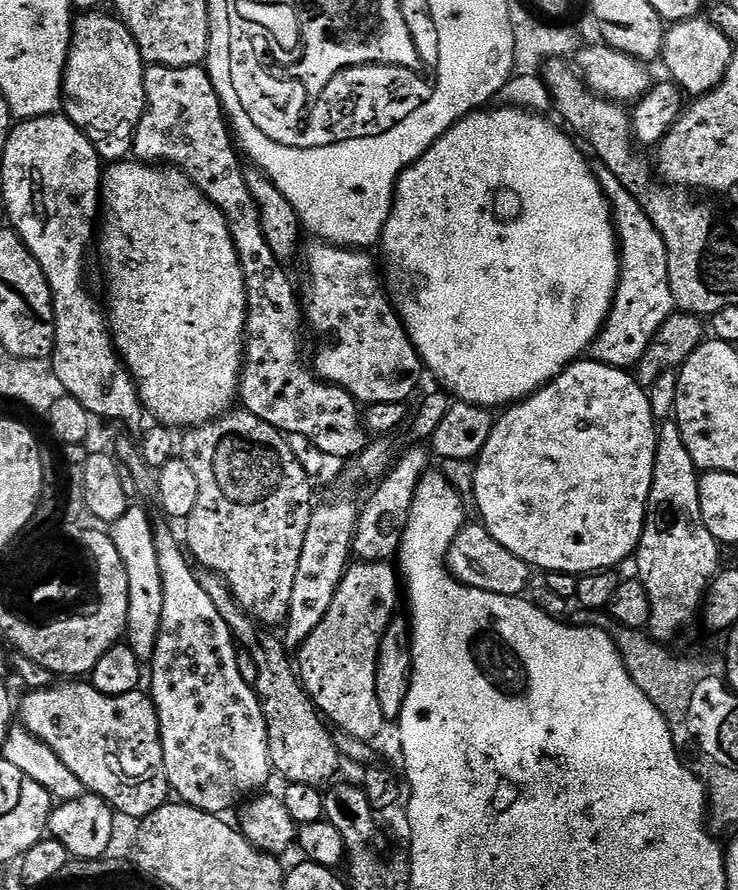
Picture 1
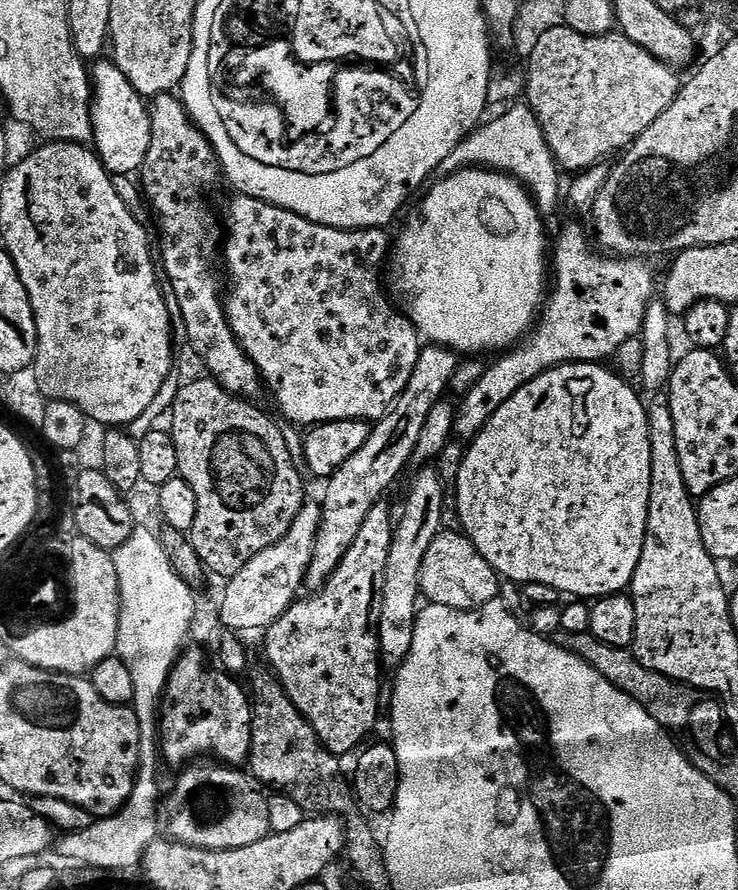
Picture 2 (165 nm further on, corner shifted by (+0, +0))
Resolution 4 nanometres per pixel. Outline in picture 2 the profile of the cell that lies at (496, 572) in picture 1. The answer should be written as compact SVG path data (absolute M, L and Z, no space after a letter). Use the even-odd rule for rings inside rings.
M442 530L426 550L420 575L421 595L429 603L450 606L452 609L481 608L486 602L501 595L502 578L496 568L474 546L467 533L449 530Z

